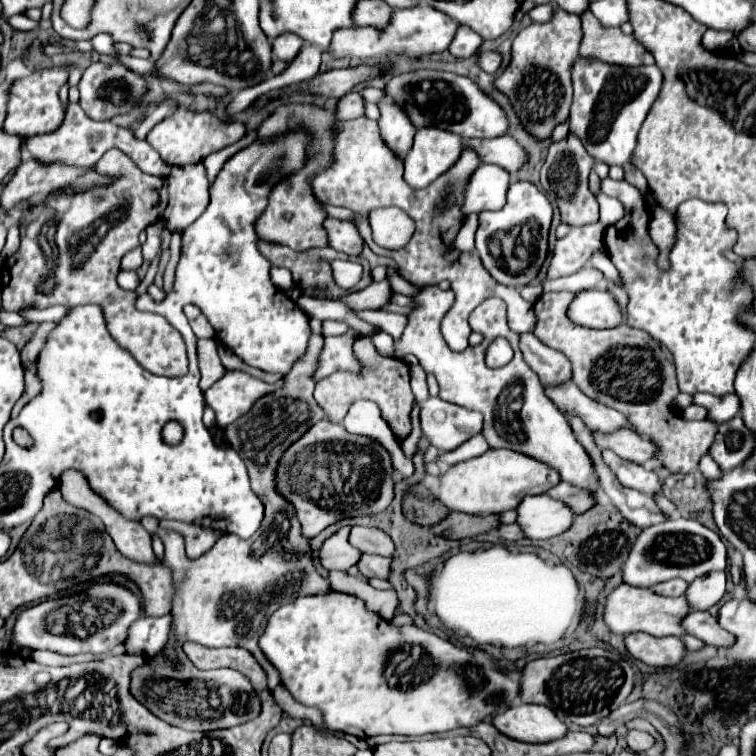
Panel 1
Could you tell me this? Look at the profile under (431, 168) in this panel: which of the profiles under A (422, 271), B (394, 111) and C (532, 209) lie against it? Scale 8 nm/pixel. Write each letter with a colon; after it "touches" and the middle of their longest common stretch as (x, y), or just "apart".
A: touches (408, 183)
B: touches (411, 144)
C: apart

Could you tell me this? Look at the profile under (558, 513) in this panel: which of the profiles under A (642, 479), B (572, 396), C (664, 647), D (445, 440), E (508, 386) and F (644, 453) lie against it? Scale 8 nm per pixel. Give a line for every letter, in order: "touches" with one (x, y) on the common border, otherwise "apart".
A: apart
B: apart
C: apart
D: apart
E: apart
F: apart

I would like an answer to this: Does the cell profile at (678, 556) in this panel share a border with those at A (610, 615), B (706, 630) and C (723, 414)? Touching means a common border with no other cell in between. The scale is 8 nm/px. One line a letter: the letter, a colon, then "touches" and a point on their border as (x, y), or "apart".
A: touches (636, 585)
B: apart
C: apart

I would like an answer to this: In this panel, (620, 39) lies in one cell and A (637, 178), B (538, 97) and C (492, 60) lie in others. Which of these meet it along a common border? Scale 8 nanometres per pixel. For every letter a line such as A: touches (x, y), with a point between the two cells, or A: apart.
A: touches (615, 64)
B: touches (580, 35)
C: apart

